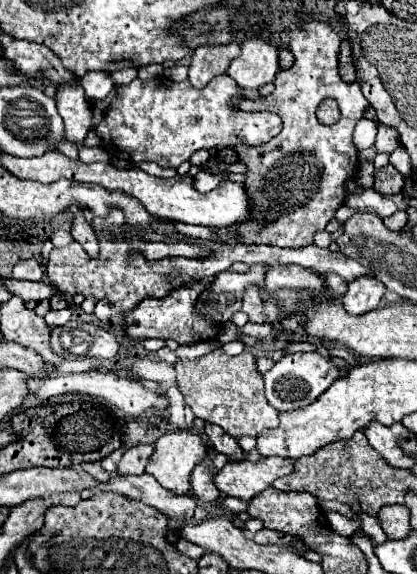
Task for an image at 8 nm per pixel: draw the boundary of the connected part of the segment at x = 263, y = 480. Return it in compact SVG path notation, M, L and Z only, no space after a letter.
M261 458L259 462L237 460L225 464L215 476L217 488L233 498L251 500L255 494L261 494L273 484L275 478L291 474L295 468L291 458Z

